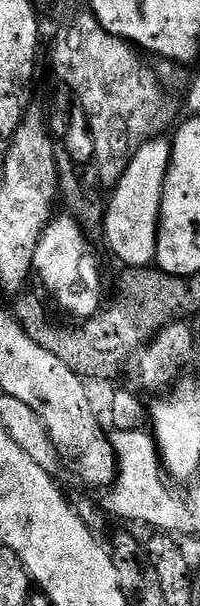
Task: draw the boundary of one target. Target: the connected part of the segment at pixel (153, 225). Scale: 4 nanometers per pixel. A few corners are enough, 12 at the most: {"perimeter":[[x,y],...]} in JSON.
{"perimeter":[[150,138],[108,199],[104,241],[125,268],[156,261],[173,145]]}

